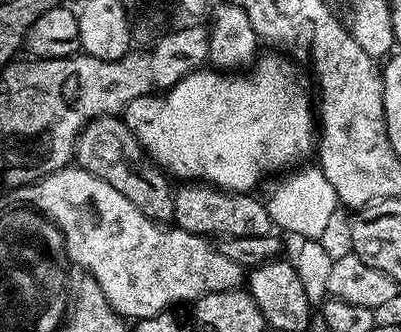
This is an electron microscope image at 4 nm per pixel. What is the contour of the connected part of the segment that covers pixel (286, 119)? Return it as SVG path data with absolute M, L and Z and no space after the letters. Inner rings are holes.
M273 54L266 58L258 57L248 72L222 72L216 68L197 70L170 86L160 96L150 96L145 106L139 106L137 114L139 118L133 118L131 122L137 122L137 130L145 130L141 147L158 166L168 171L174 179L185 178L181 180L208 184L218 190L253 192L264 174L273 176L288 171L294 164L305 160L300 158L308 154L310 157L315 150L314 103L309 103L305 86L293 71L292 64Z

